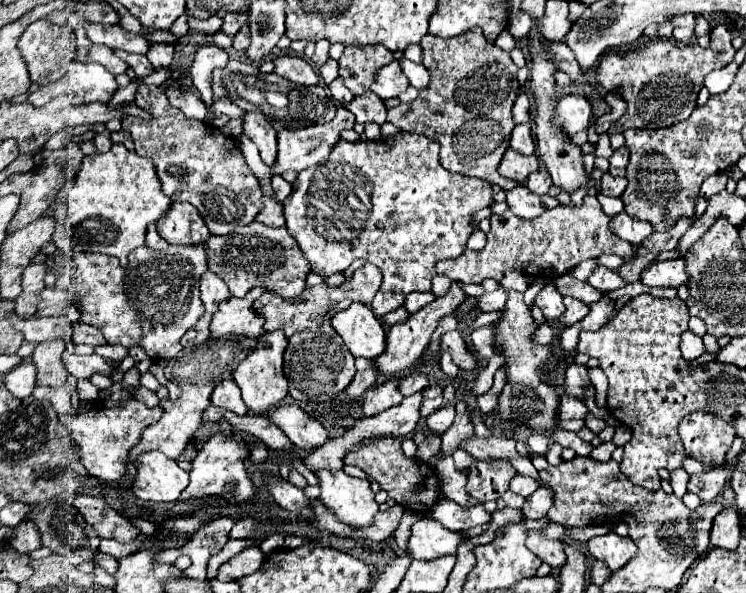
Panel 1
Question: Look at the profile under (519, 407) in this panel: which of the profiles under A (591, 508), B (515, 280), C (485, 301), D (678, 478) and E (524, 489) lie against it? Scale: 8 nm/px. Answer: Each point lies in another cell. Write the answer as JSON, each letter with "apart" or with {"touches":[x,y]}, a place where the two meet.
{"A":{"touches":[582,456]},"B":{"touches":[515,290]},"C":{"touches":[507,300]},"D":"apart","E":"apart"}

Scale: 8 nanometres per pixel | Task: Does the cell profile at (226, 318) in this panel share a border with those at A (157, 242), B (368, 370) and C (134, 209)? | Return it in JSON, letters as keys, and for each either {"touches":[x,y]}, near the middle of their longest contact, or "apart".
{"A":"apart","B":"apart","C":"apart"}

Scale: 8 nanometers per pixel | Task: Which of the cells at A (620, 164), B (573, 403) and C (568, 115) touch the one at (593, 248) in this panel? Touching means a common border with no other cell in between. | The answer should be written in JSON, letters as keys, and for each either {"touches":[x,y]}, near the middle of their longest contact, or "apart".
{"A":"apart","B":"apart","C":"apart"}

